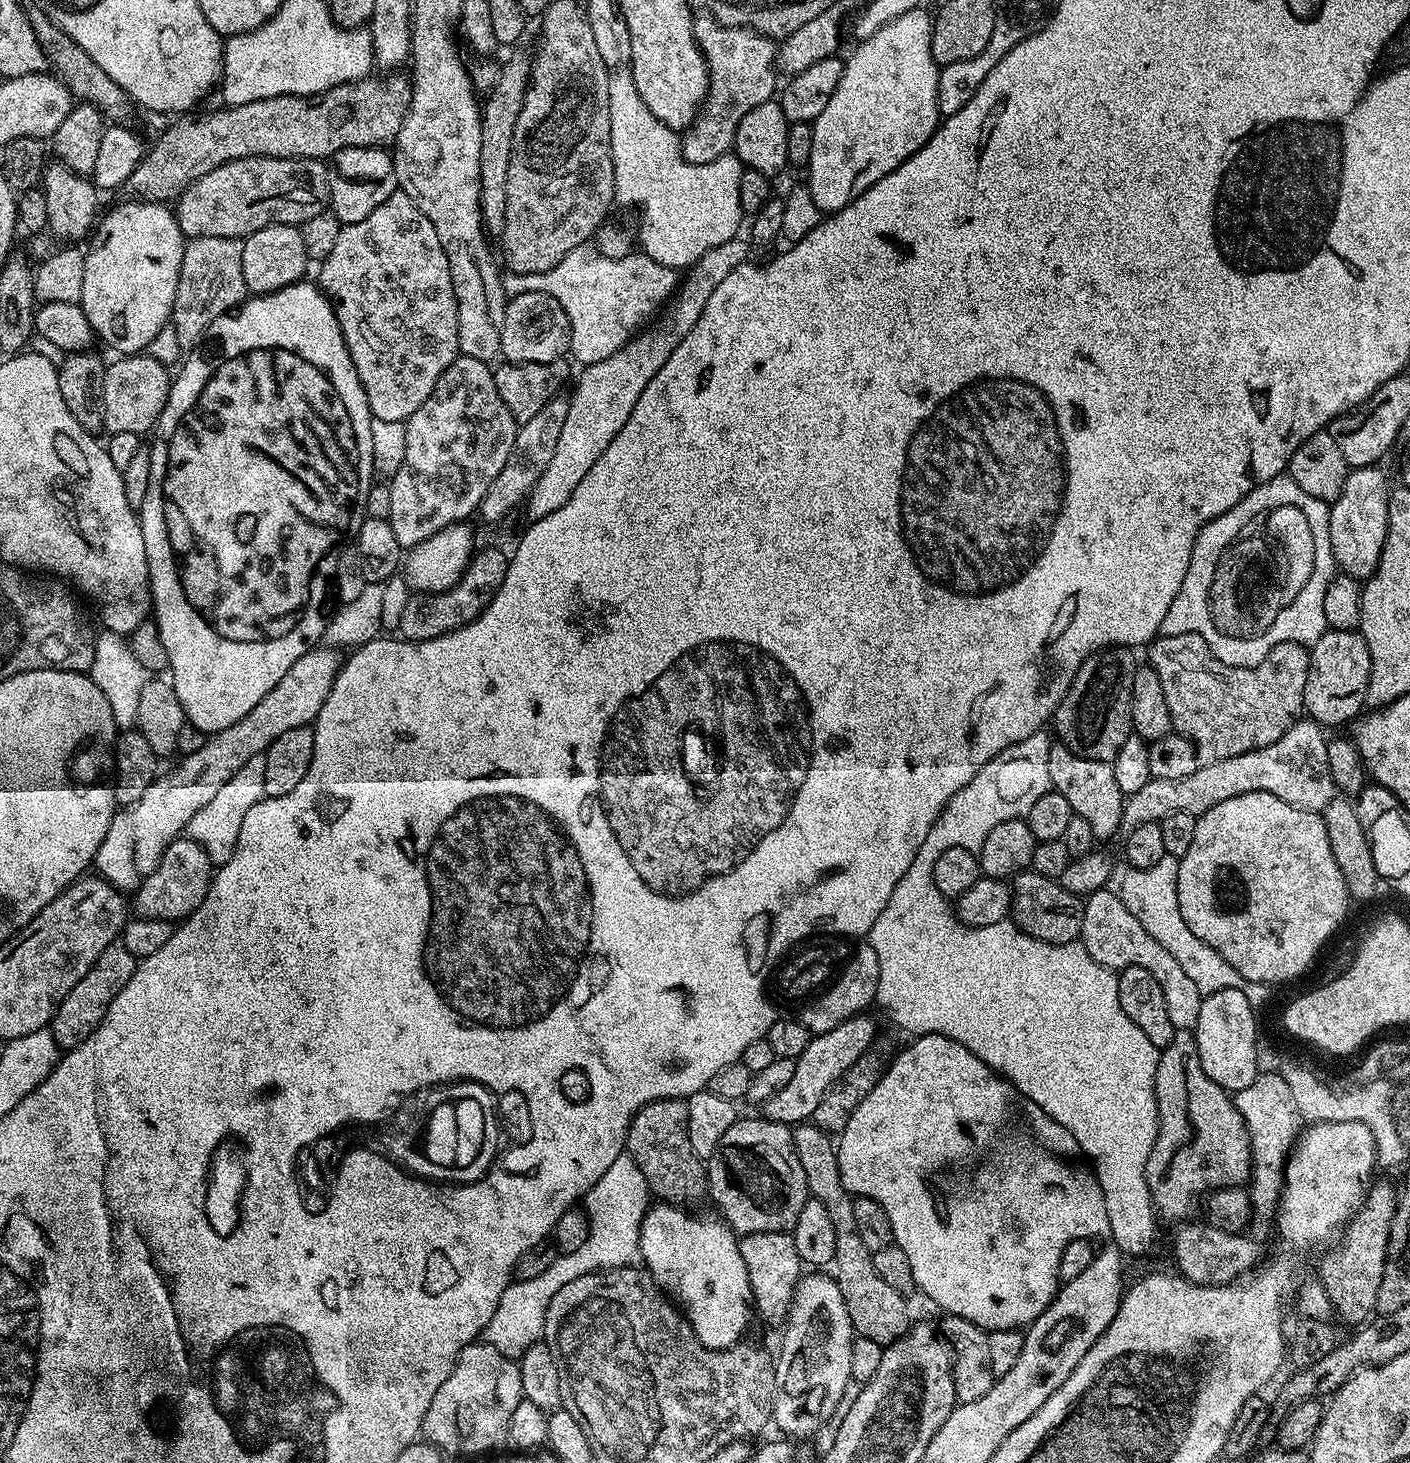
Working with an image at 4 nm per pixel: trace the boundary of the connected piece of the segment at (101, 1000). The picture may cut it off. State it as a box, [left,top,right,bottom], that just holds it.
[50,943,138,1050]

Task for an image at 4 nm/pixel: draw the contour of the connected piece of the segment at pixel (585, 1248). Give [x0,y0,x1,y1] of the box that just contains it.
[482,1154,650,1357]

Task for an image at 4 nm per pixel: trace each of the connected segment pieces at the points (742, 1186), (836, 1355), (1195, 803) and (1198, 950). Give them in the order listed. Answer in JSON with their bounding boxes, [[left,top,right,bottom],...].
[[706,1119,810,1236],[772,1270,854,1436],[1123,718,1338,832],[1118,854,1270,1006]]

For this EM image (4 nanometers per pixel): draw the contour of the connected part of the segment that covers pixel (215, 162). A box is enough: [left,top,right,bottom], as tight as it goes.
[122,74,412,202]

